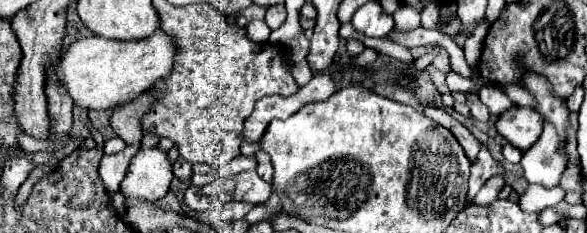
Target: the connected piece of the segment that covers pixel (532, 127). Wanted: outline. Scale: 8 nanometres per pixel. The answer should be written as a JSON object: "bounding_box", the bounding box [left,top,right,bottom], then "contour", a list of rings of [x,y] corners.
{"bounding_box":[497,107,543,151],"contour":[[[511,107],[499,115],[497,133],[521,151],[527,151],[543,131],[543,119],[531,107]]]}

